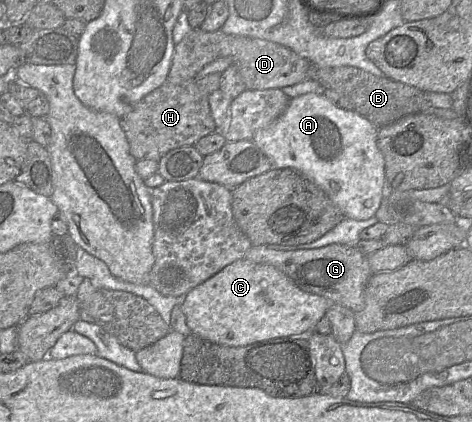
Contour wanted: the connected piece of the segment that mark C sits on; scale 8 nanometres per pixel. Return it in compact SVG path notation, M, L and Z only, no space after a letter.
M237 260L194 287L181 299L191 333L211 342L242 347L281 337L305 336L325 316L331 302L301 290L275 267Z

